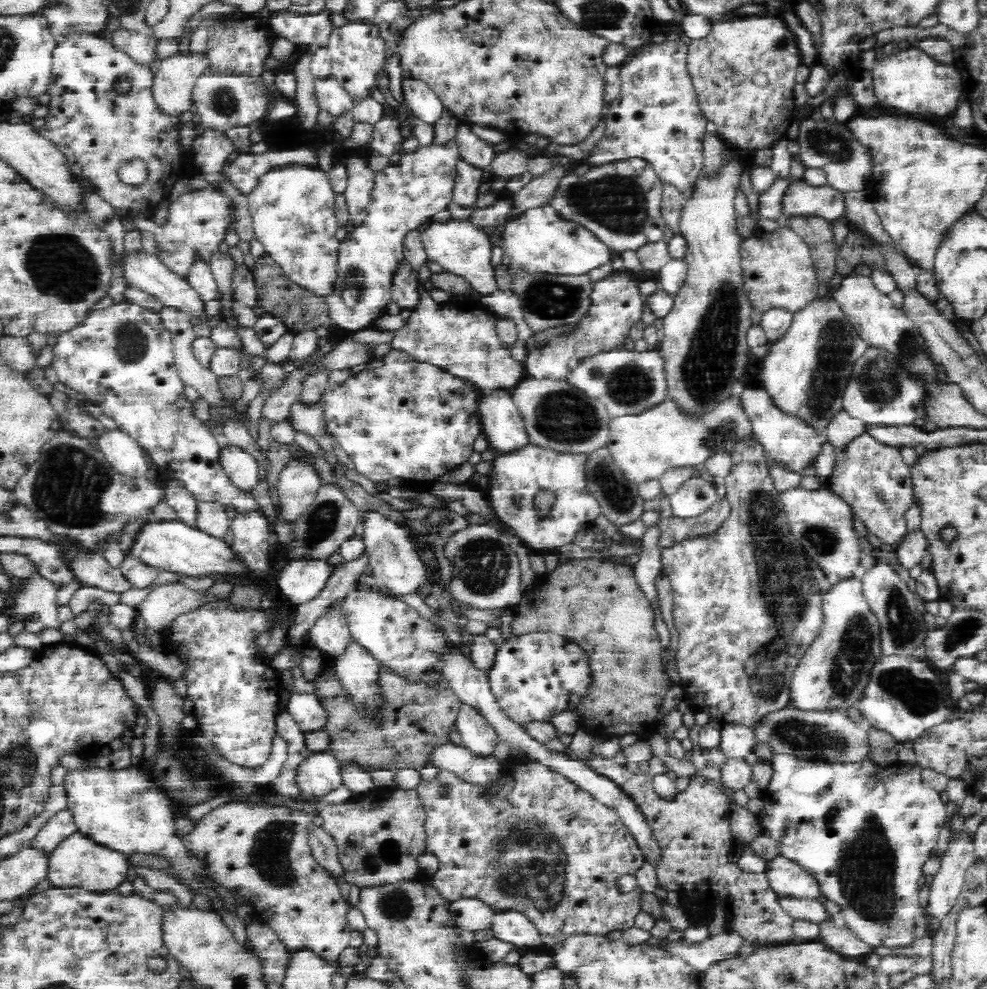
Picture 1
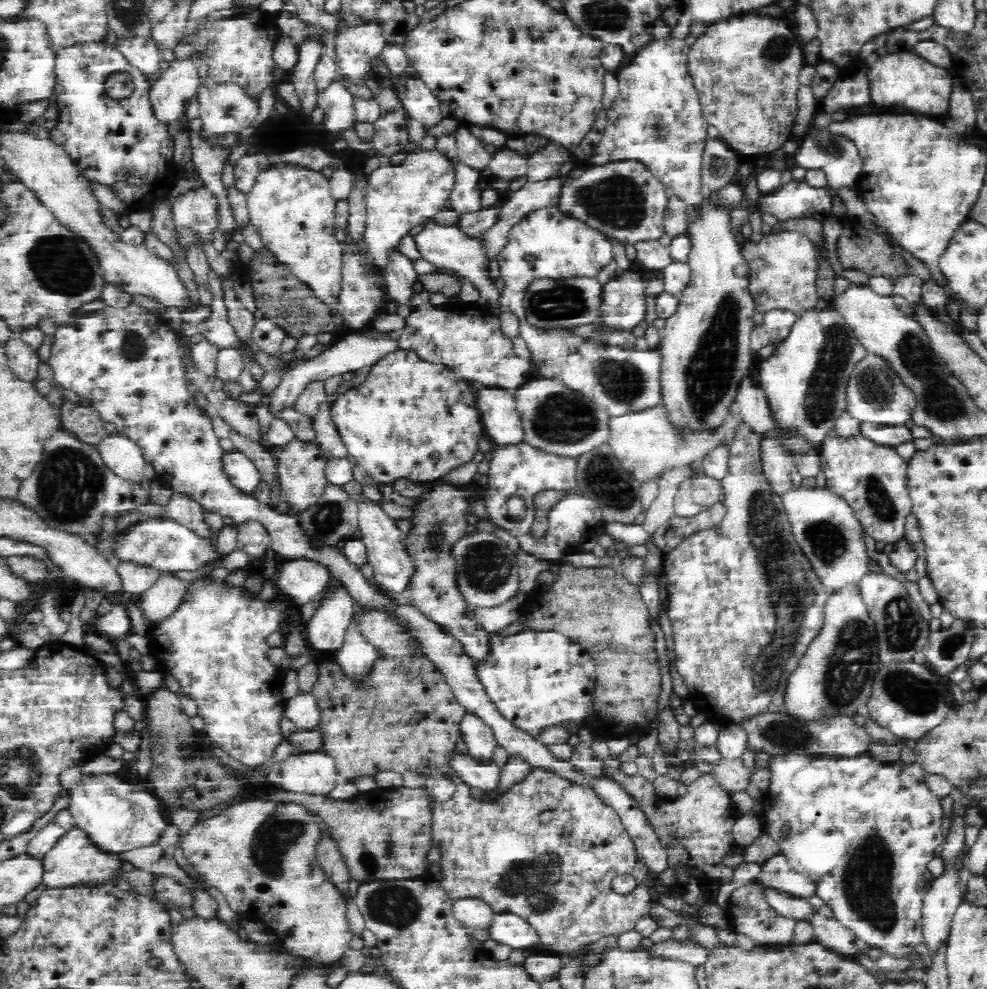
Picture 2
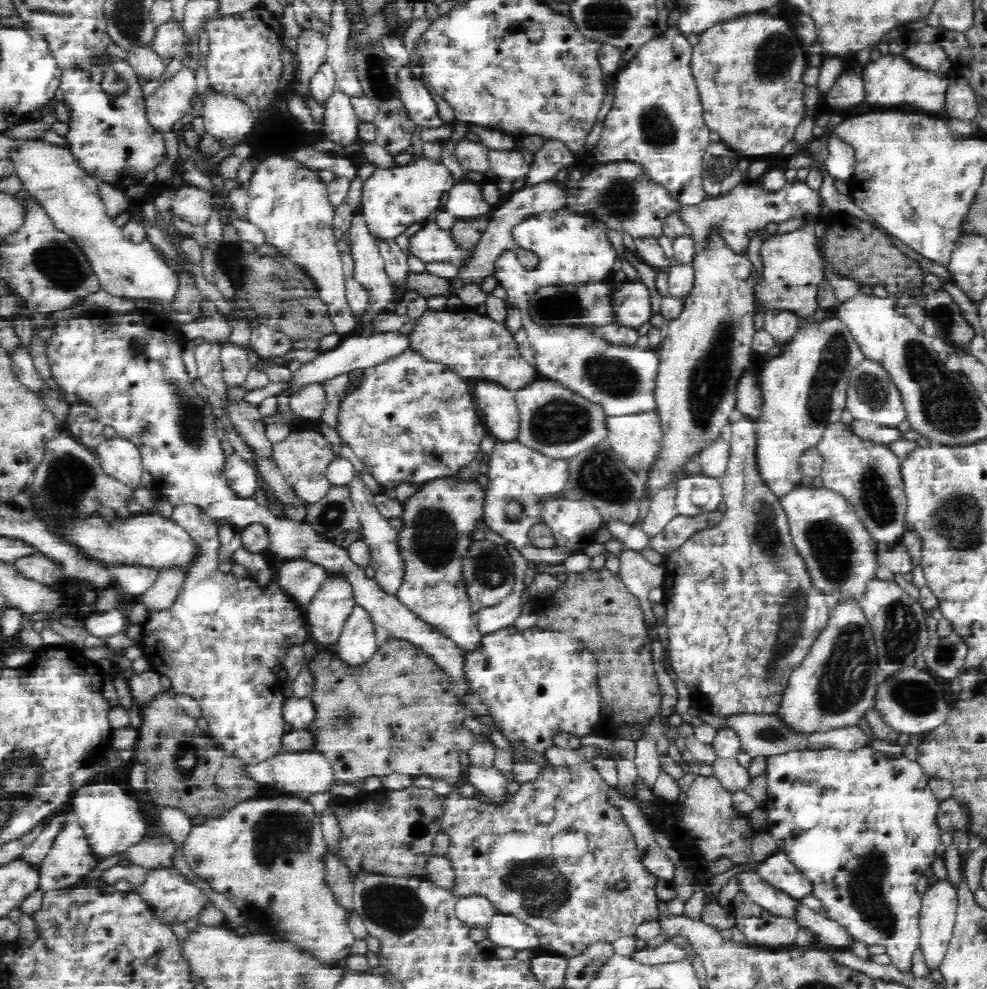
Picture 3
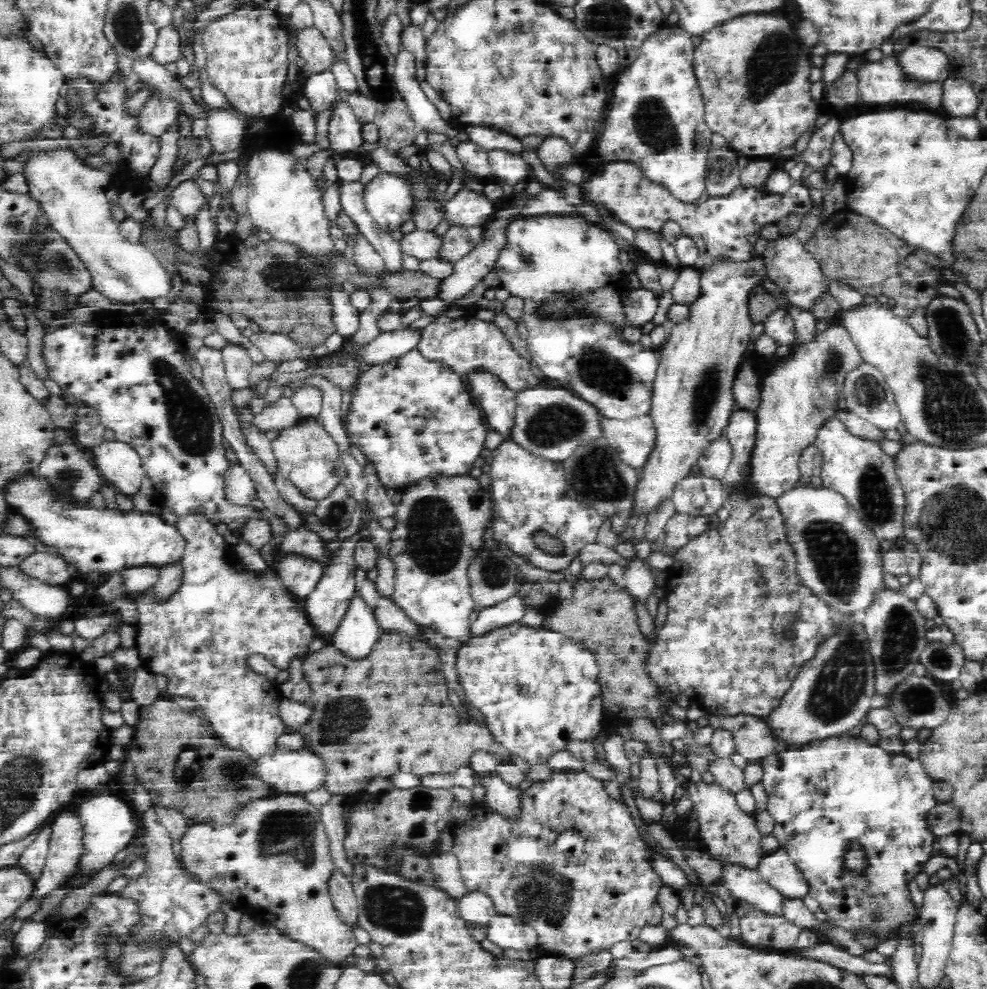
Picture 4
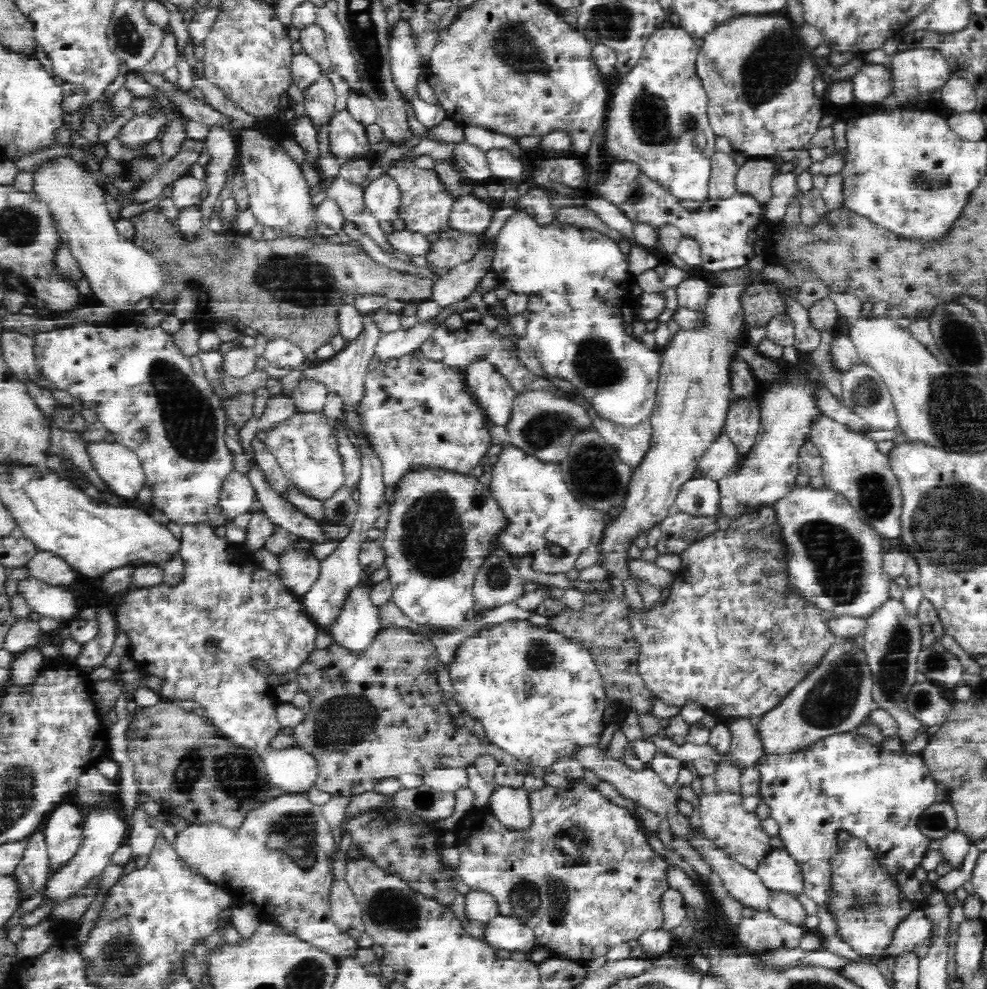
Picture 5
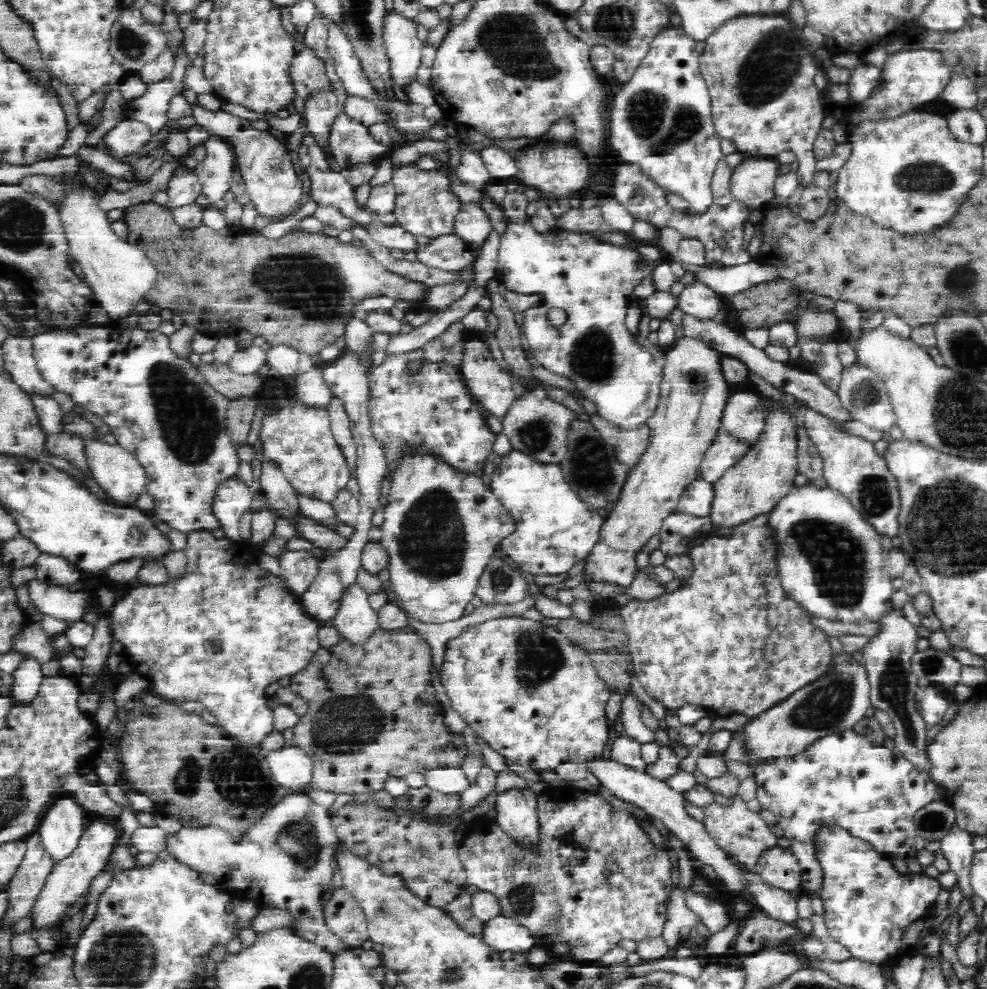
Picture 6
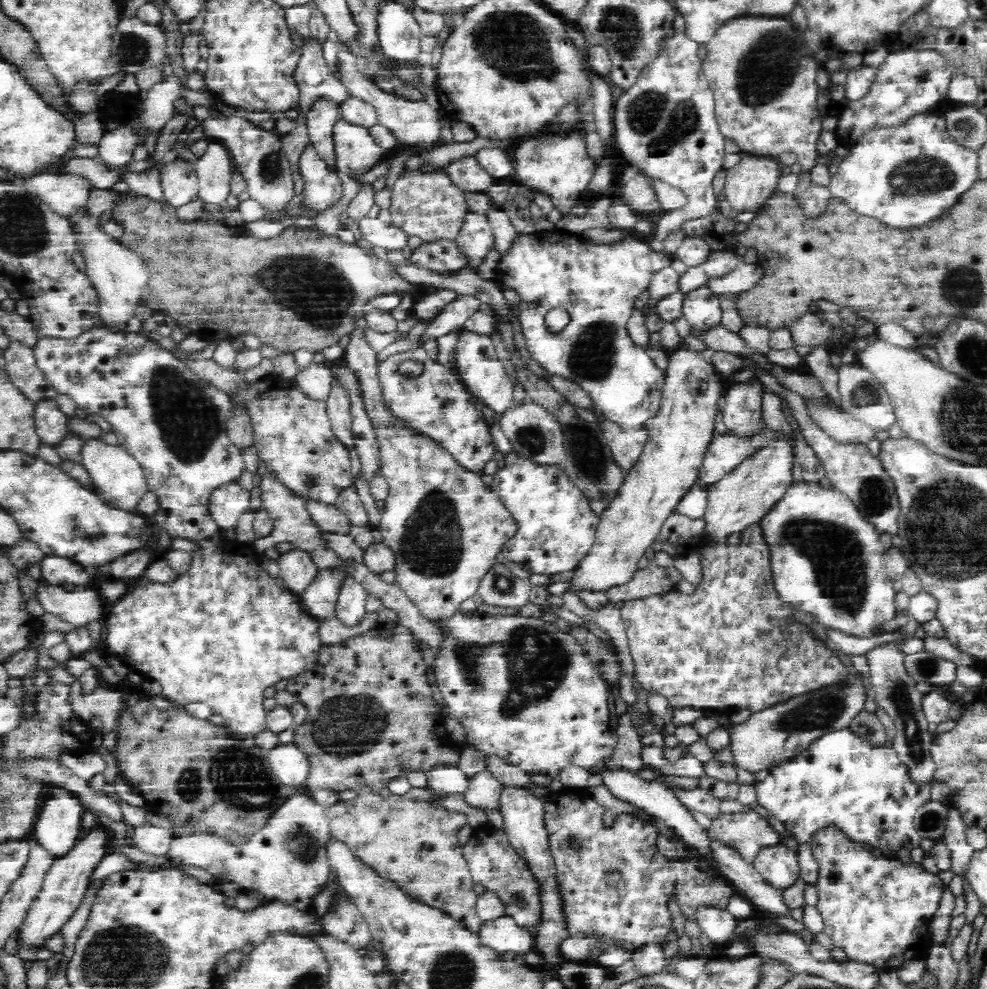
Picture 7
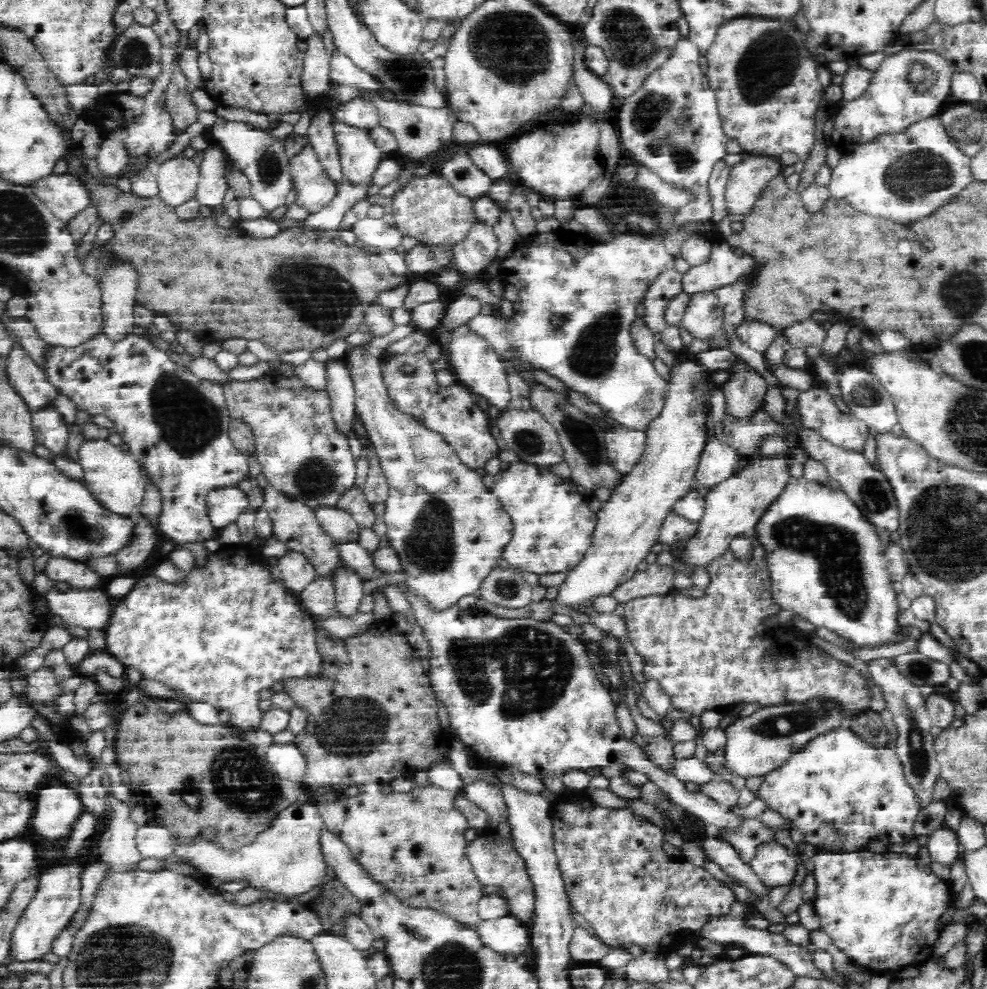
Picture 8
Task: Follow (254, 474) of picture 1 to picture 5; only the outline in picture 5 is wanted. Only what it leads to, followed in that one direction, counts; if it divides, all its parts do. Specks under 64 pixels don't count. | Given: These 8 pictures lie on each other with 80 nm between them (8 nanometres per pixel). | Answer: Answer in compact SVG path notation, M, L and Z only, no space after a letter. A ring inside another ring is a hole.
M232 470L225 476L220 490L220 507L231 519L250 512L255 499L255 490L248 475Z

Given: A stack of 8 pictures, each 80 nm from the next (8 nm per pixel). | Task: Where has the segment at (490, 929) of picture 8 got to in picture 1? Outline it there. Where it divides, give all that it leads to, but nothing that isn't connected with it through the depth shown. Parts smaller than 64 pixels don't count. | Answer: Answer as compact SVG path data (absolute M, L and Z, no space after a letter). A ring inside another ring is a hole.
M512 909L496 911L493 916L491 930L494 937L503 940L504 942L508 942L508 944L518 946L520 951L523 951L522 946L543 946L543 942L536 925L532 920L530 920L530 918L528 918L528 916L524 915L524 913L520 911Z

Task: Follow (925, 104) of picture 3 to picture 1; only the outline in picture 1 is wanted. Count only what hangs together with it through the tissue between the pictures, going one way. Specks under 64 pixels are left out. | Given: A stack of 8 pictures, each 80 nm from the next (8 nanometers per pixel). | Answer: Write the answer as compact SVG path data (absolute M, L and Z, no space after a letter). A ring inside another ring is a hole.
M918 46L876 60L870 72L874 81L874 93L878 97L880 106L896 108L910 114L926 112L934 116L948 116L960 106L964 82L959 69L952 64L936 62Z

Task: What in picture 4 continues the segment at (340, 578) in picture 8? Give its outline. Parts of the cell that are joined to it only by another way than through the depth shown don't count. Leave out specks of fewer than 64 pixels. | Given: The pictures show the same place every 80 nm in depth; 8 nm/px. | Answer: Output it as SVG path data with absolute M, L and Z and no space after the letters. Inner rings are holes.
M354 596L338 630L332 634L330 644L346 658L362 660L370 654L372 647L378 642L380 637L378 628L379 624L374 618L374 613L363 600Z

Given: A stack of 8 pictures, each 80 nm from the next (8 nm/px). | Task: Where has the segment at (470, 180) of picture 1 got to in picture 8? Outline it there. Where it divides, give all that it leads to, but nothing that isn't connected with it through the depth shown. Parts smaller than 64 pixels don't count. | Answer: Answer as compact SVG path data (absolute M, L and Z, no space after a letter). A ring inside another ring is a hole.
M475 218L467 235L453 245L453 252L456 256L456 270L461 275L484 276L487 266L498 252L493 226Z

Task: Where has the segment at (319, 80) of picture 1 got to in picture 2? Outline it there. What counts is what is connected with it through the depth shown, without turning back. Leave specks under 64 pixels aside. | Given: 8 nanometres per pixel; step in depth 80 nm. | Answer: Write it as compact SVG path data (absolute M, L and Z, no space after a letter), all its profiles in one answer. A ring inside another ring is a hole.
M338 78L328 86L317 89L317 106L324 112L323 125L332 136L340 136L344 129L354 125L353 104L355 96Z

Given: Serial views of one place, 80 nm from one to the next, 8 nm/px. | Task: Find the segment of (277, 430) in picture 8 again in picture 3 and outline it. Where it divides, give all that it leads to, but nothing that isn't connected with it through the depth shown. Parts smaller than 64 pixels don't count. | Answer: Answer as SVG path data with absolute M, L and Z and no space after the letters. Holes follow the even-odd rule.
M306 424L299 429L293 428L284 442L273 445L271 457L277 462L284 480L289 484L295 499L300 504L311 505L326 496L326 491L332 485L327 479L326 469L336 455L316 424Z

